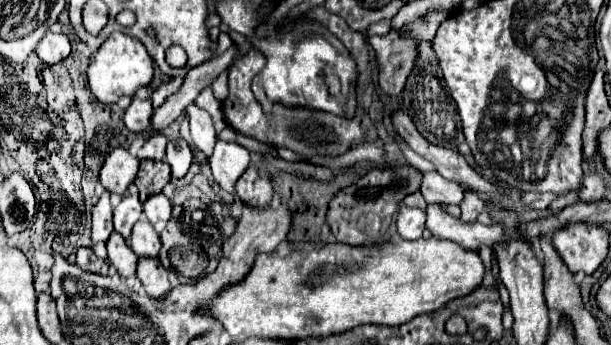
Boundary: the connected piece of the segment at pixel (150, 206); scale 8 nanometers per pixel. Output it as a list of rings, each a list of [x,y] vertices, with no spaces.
[[[157,193],[157,195],[151,195],[145,203],[143,203],[143,211],[147,215],[147,219],[155,225],[159,221],[167,223],[169,217],[171,217],[171,203],[169,199],[163,195],[163,193]]]

